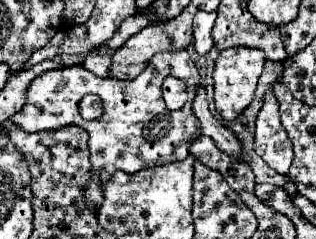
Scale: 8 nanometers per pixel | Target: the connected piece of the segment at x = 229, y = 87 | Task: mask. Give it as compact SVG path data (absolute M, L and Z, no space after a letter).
M232 47L220 51L214 67L214 103L216 111L222 115L224 121L234 121L250 103L256 91L258 77L264 67L264 53L260 49L250 49L250 47Z

